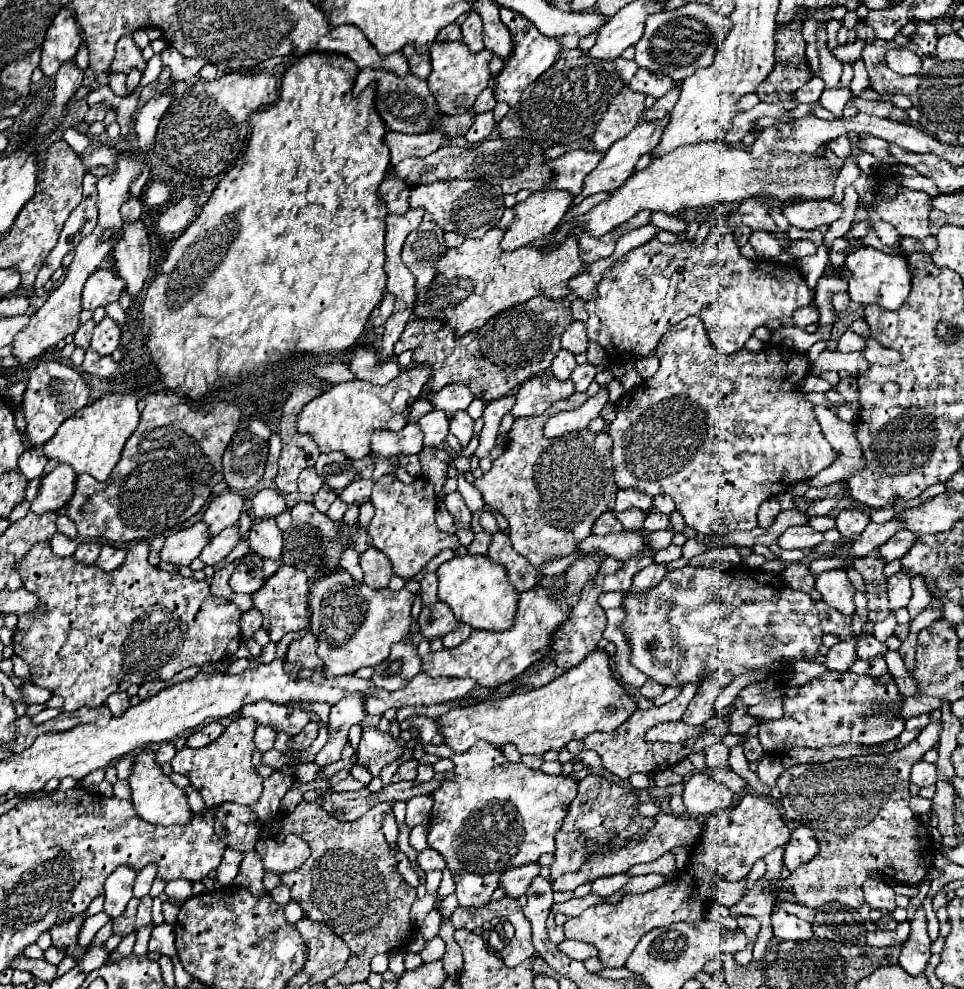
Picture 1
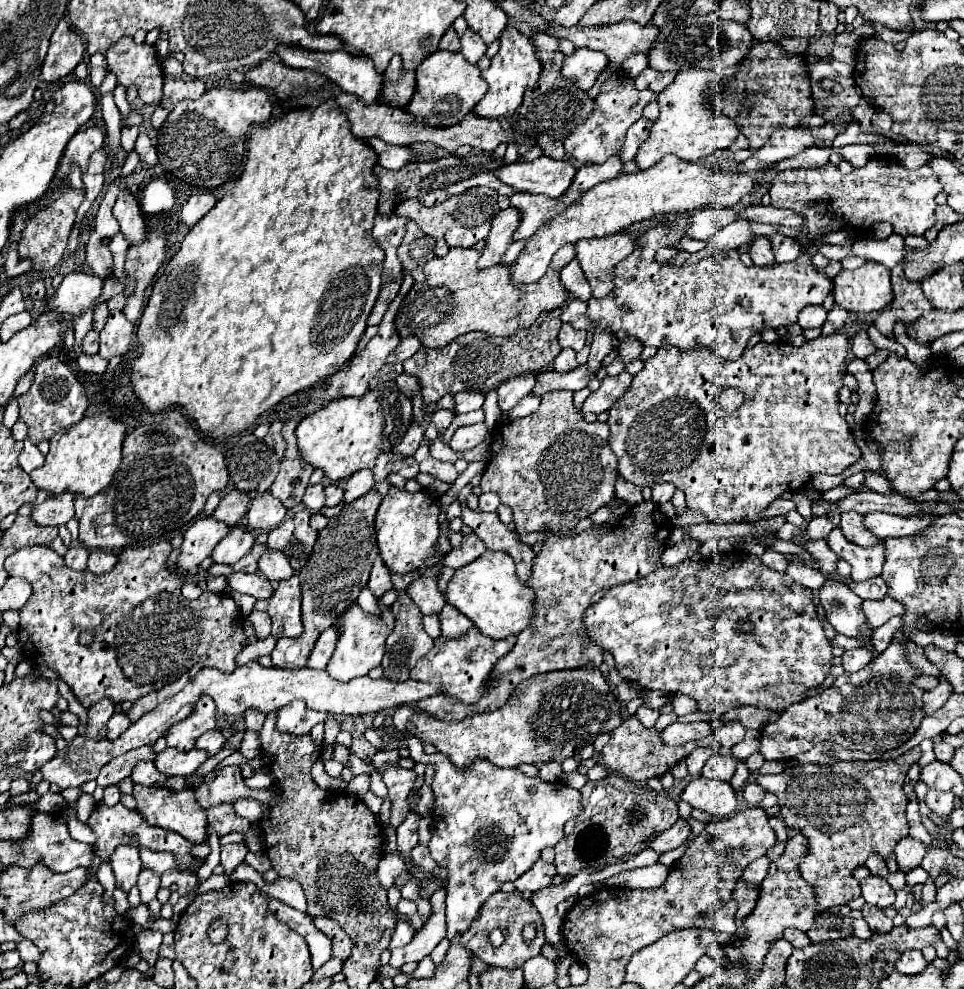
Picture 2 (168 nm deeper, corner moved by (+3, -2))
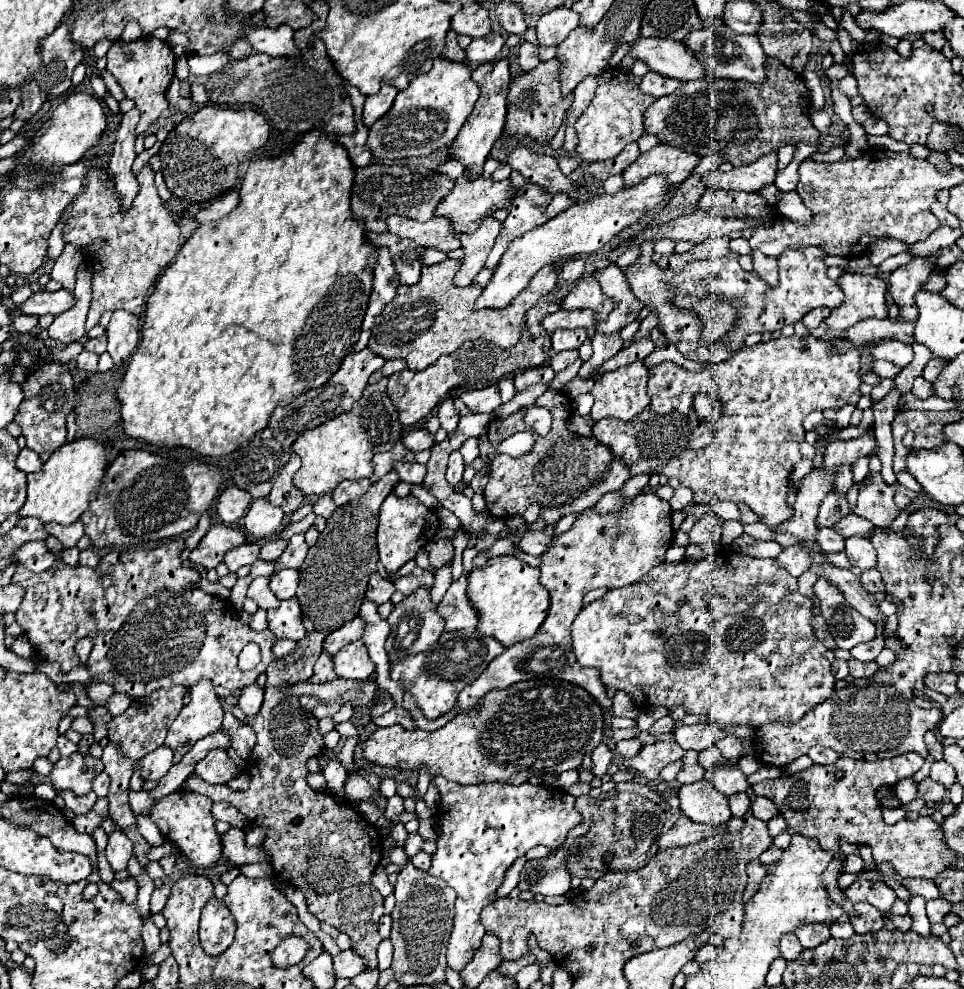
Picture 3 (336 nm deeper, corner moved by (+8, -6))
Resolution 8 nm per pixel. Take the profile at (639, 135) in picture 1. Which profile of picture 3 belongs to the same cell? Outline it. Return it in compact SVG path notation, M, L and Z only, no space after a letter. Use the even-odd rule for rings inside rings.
M526 184L520 190L520 194L512 200L512 208L508 212L508 218L504 220L502 230L500 230L500 234L488 254L486 268L494 268L500 262L502 254L506 252L508 244L514 238L548 222L550 218L554 218L558 212L566 210L572 204L576 204L576 200L570 194L564 194L564 192L550 194L548 190L544 190L540 186Z

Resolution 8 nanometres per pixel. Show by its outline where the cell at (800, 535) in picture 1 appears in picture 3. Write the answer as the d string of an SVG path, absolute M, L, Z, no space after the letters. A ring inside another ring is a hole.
M830 492L822 506L820 506L820 512L818 512L818 526L824 528L832 528L836 522L840 522L840 518L844 518L846 514L850 514L848 510L848 500L846 498L840 498L836 492Z

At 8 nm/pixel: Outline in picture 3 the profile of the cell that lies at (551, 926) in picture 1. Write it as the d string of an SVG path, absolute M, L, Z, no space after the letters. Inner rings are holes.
M682 816L666 834L658 838L658 850L668 850L668 848L680 848L694 844L706 836L714 836L718 830L708 824L696 824L690 818Z

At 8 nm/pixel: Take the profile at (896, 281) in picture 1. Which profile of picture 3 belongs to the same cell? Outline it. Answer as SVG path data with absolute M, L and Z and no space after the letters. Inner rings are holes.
M844 272L838 278L838 286L846 294L842 306L832 308L826 324L832 330L846 330L856 322L868 318L886 318L886 284L878 276L864 276Z

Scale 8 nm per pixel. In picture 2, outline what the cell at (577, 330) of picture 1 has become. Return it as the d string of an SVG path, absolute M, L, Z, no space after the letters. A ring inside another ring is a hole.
M563 324L559 330L559 346L561 348L573 348L573 350L581 350L585 346L585 330L575 330L569 324Z

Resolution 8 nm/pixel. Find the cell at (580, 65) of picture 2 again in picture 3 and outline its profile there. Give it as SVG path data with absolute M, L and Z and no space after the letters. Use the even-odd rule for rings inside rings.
M556 58L540 62L532 72L522 72L518 78L512 80L508 92L508 116L506 116L504 132L508 136L528 134L542 142L552 140L570 106L572 106L572 98L562 98L560 94L560 64L556 62Z

